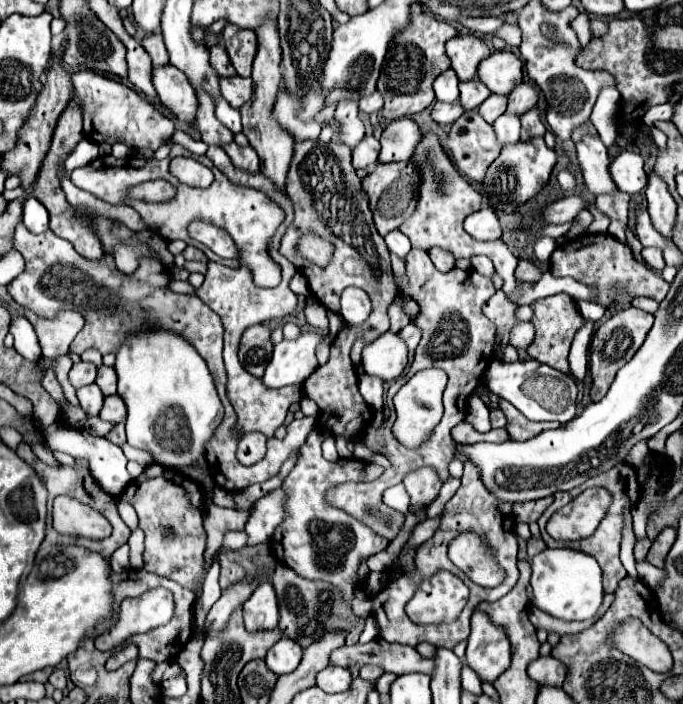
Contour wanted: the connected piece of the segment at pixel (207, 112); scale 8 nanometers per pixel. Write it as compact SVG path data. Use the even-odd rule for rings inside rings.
M196 89L198 95L198 111L196 111L196 123L202 135L202 141L208 145L220 145L232 141L232 131L228 131L214 115L214 99L210 93Z

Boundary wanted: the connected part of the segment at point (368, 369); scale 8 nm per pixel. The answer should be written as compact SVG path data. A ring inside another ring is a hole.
M390 331L380 335L380 339L372 341L362 355L364 373L378 377L382 381L398 379L406 363L408 363L408 349L404 347L404 341Z

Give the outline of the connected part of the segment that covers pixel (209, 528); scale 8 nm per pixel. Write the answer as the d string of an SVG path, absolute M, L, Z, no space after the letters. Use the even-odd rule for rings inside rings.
M209 503L204 516L204 530L208 533L208 543L204 551L204 563L206 569L212 565L214 553L222 547L224 531L242 531L246 525L248 513L246 511L236 511L236 509L224 509L214 503Z

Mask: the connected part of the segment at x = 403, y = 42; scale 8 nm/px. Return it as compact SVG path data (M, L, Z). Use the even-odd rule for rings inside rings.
M420 5L412 7L412 23L400 35L396 35L396 41L392 41L392 47L388 49L388 59L384 61L384 71L378 79L378 91L384 97L384 119L394 121L400 117L410 117L434 103L432 83L440 73L450 69L444 43L456 33L458 31L454 25L424 13Z

